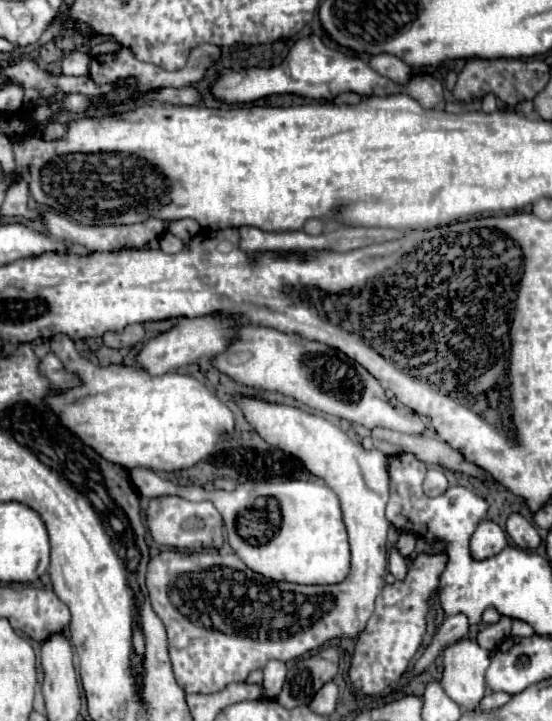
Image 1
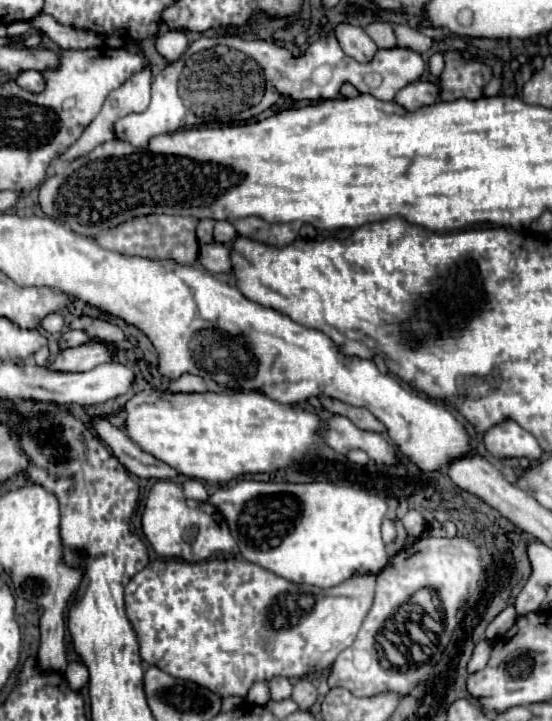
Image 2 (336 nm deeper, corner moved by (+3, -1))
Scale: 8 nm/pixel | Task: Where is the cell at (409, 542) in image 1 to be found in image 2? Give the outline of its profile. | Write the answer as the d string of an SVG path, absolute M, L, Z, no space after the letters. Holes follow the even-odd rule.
M409 510L405 516L403 516L403 526L405 526L405 530L407 530L407 534L409 536L415 536L415 538L419 538L421 534L423 534L423 528L425 528L425 518L419 514L419 512L415 512L415 510Z

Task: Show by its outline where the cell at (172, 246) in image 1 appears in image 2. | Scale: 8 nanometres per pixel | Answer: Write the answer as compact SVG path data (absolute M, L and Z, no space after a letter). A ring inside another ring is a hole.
M205 244L199 248L199 258L197 258L209 272L229 272L229 248L225 244Z

